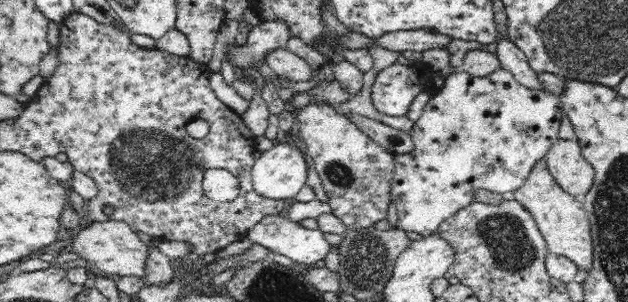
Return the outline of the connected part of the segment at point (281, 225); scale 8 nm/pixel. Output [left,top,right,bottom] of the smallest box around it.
[246,213,332,265]

